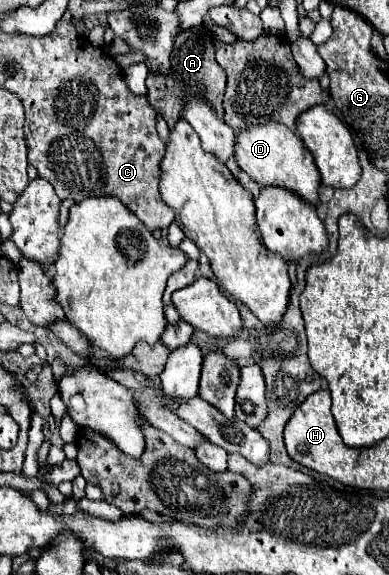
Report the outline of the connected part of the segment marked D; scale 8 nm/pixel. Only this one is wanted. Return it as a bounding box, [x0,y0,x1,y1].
[236,122,322,206]

